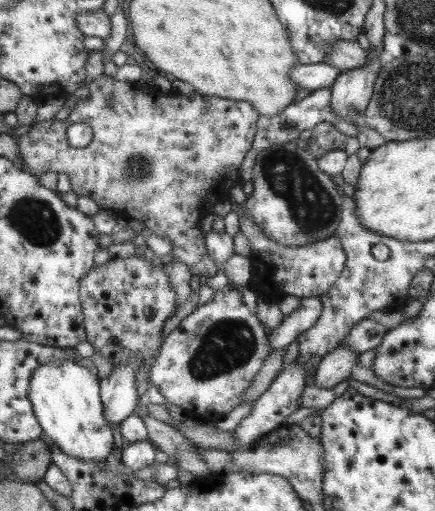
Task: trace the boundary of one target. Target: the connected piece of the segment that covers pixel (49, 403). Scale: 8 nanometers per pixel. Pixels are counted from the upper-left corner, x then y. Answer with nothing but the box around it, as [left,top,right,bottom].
[28,360,111,460]

